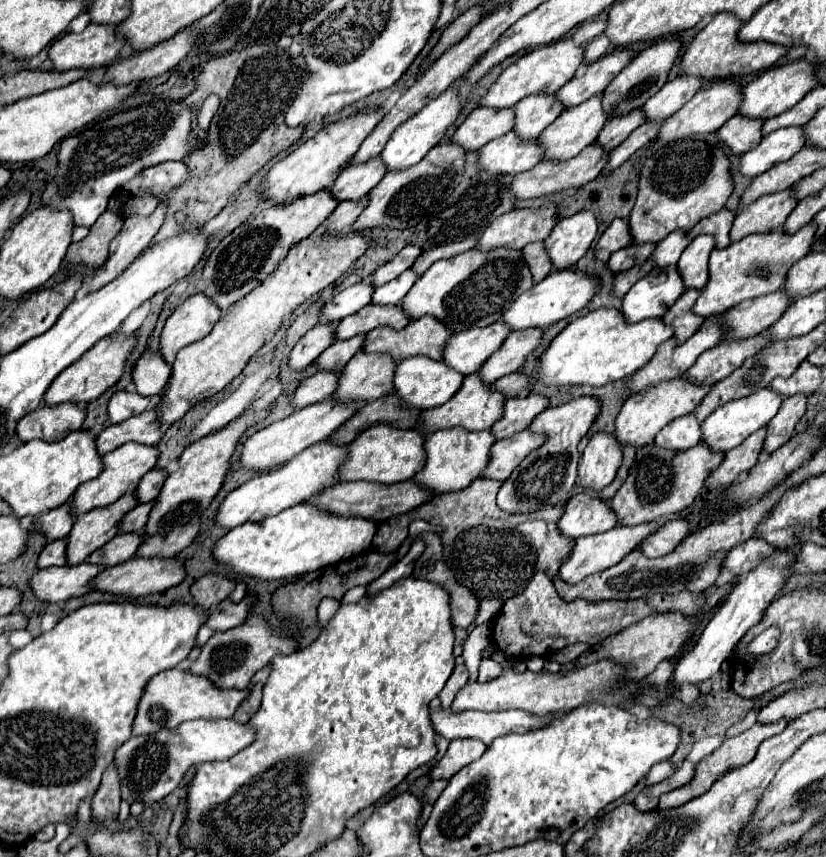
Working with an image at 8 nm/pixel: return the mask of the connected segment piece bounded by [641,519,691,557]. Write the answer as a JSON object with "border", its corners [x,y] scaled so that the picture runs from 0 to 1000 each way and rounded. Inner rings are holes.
{"border":[[[829,606],[810,608],[793,624],[783,627],[783,631],[778,631],[776,641],[783,650],[803,650],[803,648],[810,648],[812,643],[817,643],[817,638],[832,624],[837,624],[837,613]]]}

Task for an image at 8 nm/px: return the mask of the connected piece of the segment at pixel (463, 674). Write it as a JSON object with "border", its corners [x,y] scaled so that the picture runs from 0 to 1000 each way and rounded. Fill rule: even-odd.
{"border":[[[553,776],[553,778],[548,781],[548,788],[544,790],[541,799],[539,799],[536,806],[531,809],[531,816],[534,816],[534,825],[536,825],[536,827],[544,827],[544,825],[546,825],[551,811],[563,802],[565,790],[568,790],[568,785],[565,785],[565,778],[563,778],[563,776]]]}

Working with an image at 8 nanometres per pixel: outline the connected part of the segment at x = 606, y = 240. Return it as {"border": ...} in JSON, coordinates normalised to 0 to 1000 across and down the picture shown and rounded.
{"border":[[[745,256],[735,270],[728,274],[723,288],[720,288],[720,298],[725,305],[735,307],[737,300],[747,293],[747,291],[754,291],[759,286],[766,284],[766,277],[764,277],[764,270],[762,270],[762,258],[759,256]]]}

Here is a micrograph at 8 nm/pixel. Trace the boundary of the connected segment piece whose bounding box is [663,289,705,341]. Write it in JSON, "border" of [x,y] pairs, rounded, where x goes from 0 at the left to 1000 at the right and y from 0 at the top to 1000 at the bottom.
{"border":[[[832,337],[827,342],[827,347],[822,347],[822,351],[817,351],[817,356],[803,370],[803,375],[808,375],[808,379],[815,379],[820,398],[832,398],[854,375],[851,370],[844,370],[837,363],[846,342],[849,340],[844,340],[844,337]]]}

